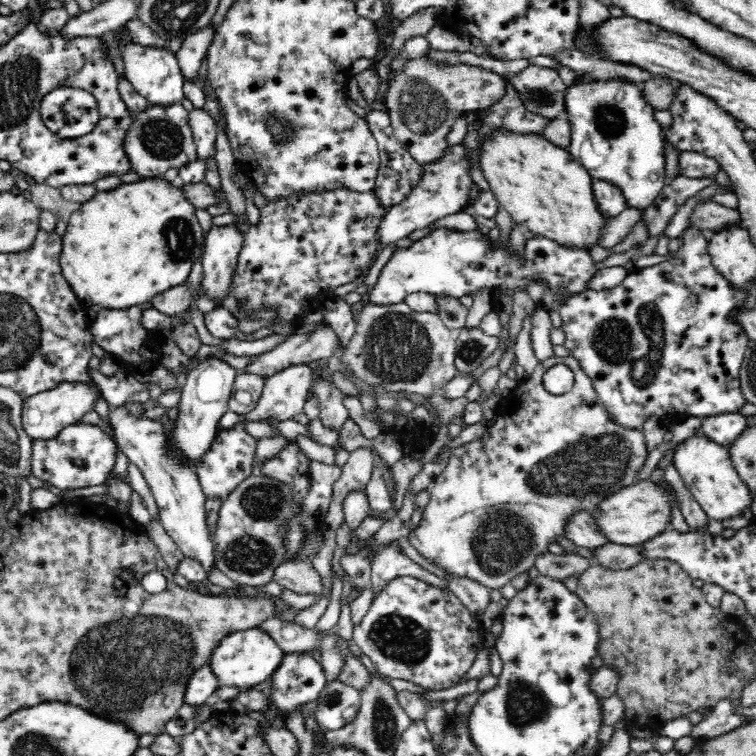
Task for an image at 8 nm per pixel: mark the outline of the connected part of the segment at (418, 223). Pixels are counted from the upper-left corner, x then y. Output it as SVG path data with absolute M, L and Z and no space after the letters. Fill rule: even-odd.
M460 143L449 147L440 162L422 167L424 174L420 184L400 204L386 209L380 219L374 235L379 250L388 248L390 244L396 244L402 238L408 238L420 228L427 228L432 222L444 218L447 214L454 214L466 208L467 188L474 182L466 172L472 167L465 159L464 147Z

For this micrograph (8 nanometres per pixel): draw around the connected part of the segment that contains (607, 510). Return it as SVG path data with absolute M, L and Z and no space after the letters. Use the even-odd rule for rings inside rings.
M634 481L629 485L621 486L612 494L606 495L589 514L597 531L605 538L605 542L618 546L639 546L645 540L660 534L670 528L670 502L667 495L662 495L658 488L661 481L654 484L650 481Z

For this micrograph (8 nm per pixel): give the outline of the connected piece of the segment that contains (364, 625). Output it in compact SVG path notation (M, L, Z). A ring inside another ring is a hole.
M396 576L376 593L368 612L353 626L352 638L383 675L392 680L410 680L427 691L437 691L464 681L476 654L484 648L484 630L482 624L474 620L472 611L450 589L413 576Z

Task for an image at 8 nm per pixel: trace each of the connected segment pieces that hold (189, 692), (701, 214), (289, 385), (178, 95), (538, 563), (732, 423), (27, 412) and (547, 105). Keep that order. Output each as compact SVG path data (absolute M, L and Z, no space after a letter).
M206 665L199 666L193 673L190 673L186 681L183 704L188 706L200 706L214 694L219 686L216 677Z
M714 201L702 203L691 216L691 226L708 234L738 224L741 225L741 216L737 209Z
M298 364L298 366L290 366L286 370L281 370L272 376L265 377L260 400L256 404L256 408L246 415L237 415L232 411L226 412L220 421L220 428L231 428L236 422L247 420L247 422L284 422L291 420L294 416L303 412L308 394L310 393L311 374L316 370L312 370L306 364Z
M137 43L124 46L121 56L125 65L125 78L150 105L172 106L172 104L180 103L184 98L182 88L184 88L185 78L180 73L175 53Z
M544 553L535 558L534 568L540 575L550 576L560 582L565 582L570 576L580 575L589 566L590 562L582 556L574 554Z
M738 412L704 416L700 419L700 434L710 442L722 446L730 444L748 426L746 417Z
M62 382L52 390L25 397L22 404L22 428L30 438L52 438L65 426L78 423L88 412L92 412L92 404L96 397L101 397L101 394L93 382L92 386Z
M530 65L508 81L526 112L548 121L565 115L567 88L558 72Z

